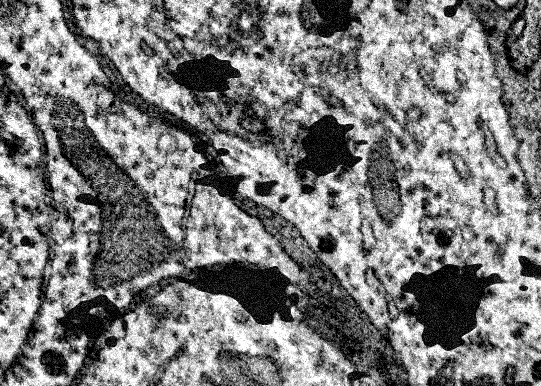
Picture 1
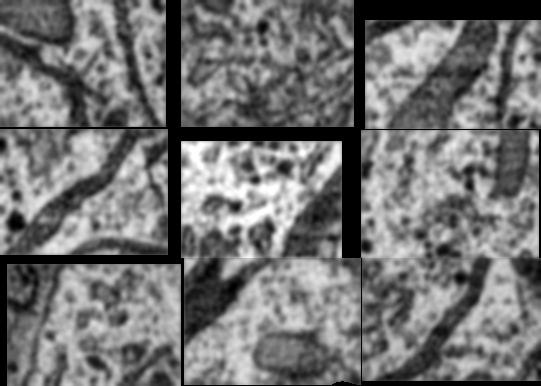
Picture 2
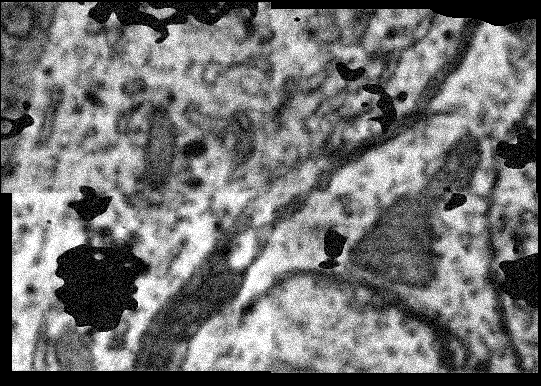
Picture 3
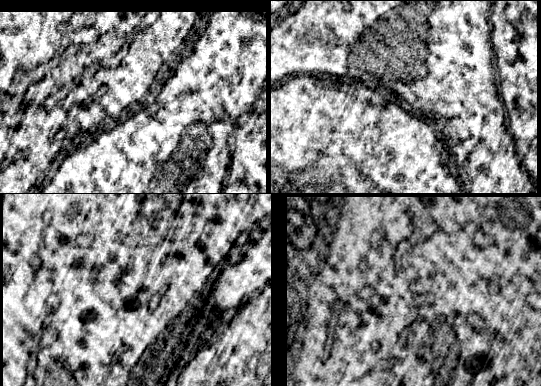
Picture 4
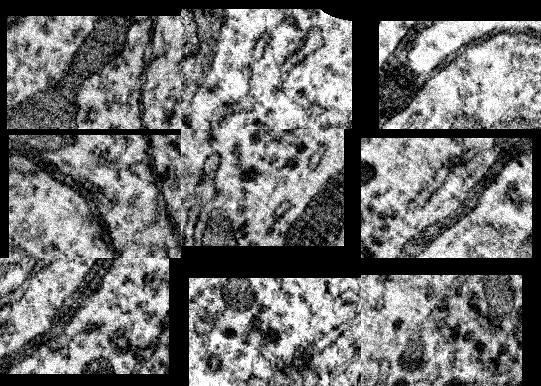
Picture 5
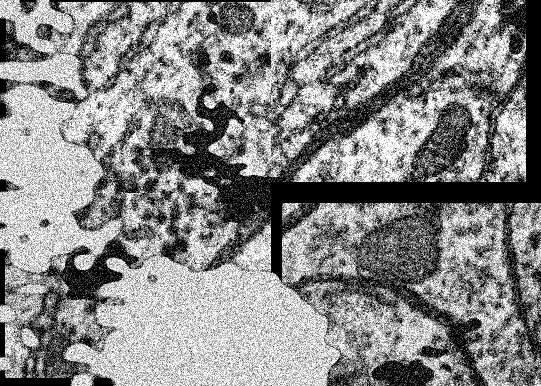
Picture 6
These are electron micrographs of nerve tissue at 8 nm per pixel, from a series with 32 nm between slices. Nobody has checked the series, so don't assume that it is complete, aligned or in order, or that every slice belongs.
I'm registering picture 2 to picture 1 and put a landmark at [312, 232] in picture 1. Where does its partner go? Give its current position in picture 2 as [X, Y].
[31, 210]

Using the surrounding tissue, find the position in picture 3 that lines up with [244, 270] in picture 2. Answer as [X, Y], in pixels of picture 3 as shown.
[255, 295]

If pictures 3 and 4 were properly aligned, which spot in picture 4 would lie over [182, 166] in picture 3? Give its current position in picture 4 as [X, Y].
[466, 382]

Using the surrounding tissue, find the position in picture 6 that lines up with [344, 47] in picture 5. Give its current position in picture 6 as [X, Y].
[179, 40]

